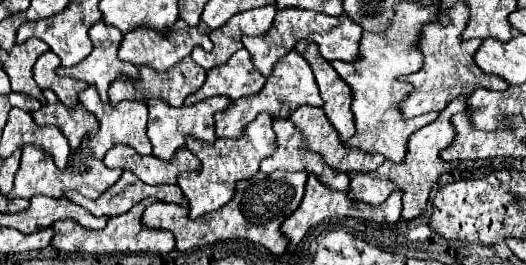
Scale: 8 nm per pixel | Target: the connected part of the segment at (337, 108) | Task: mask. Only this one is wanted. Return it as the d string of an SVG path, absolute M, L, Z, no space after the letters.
M299 41L295 49L311 65L315 81L319 85L321 99L325 103L323 111L325 111L327 119L331 121L331 125L337 129L341 141L345 143L355 133L355 121L353 121L353 113L351 113L353 97L351 97L347 83L341 81L341 77L337 77L337 73L333 73L333 67L321 57L315 43L309 43L305 47L303 41Z

